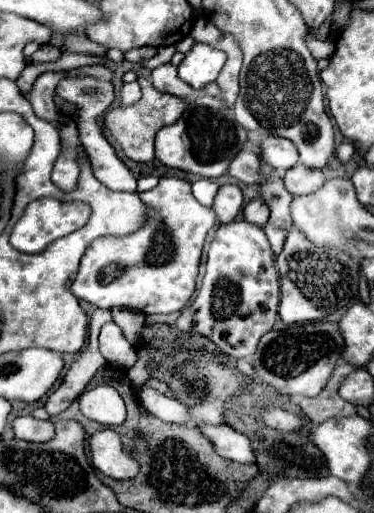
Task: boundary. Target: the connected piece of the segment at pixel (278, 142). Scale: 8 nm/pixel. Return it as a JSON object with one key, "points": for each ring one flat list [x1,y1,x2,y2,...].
{"points":[[269,136,265,140,261,140,261,152,263,158,267,160,267,164,271,164,275,170,287,170,293,168,299,162,299,154,295,144,287,142,285,138,275,138]]}

